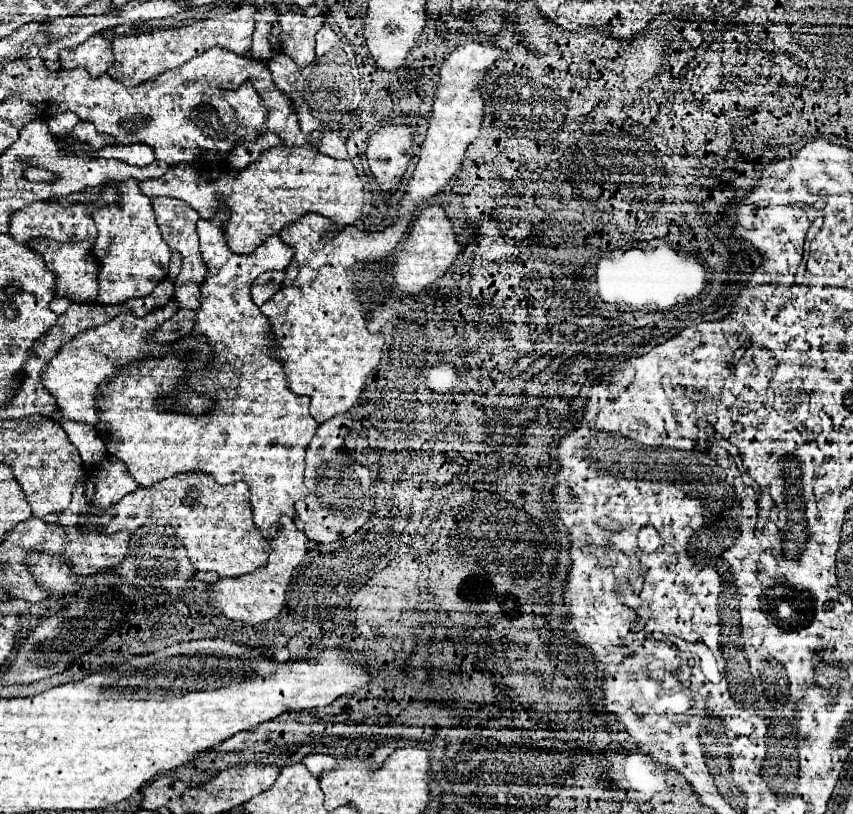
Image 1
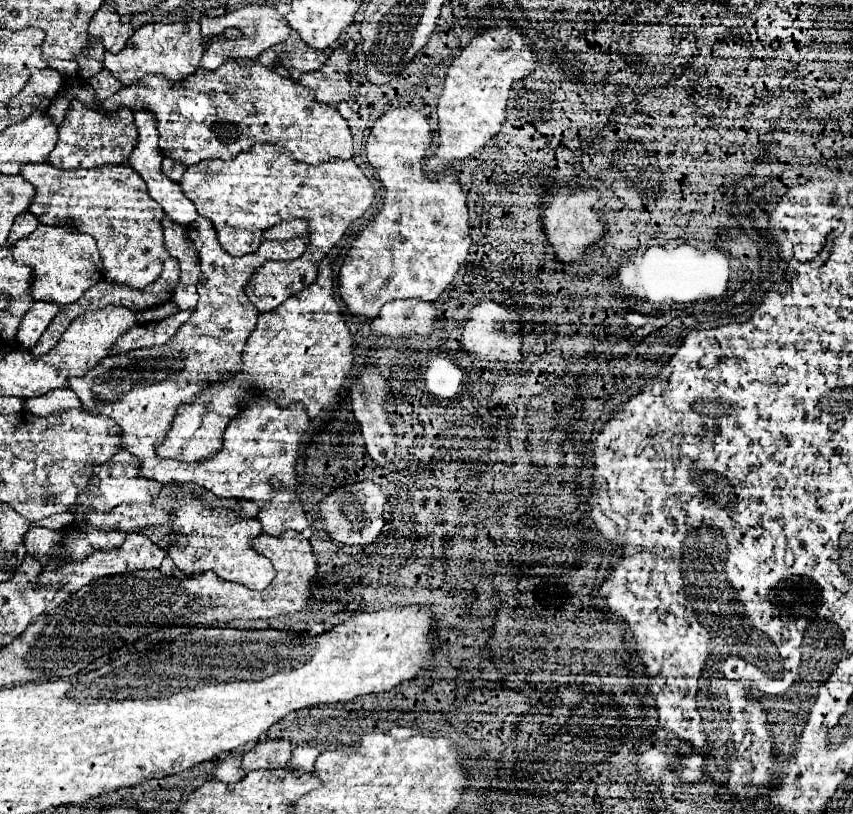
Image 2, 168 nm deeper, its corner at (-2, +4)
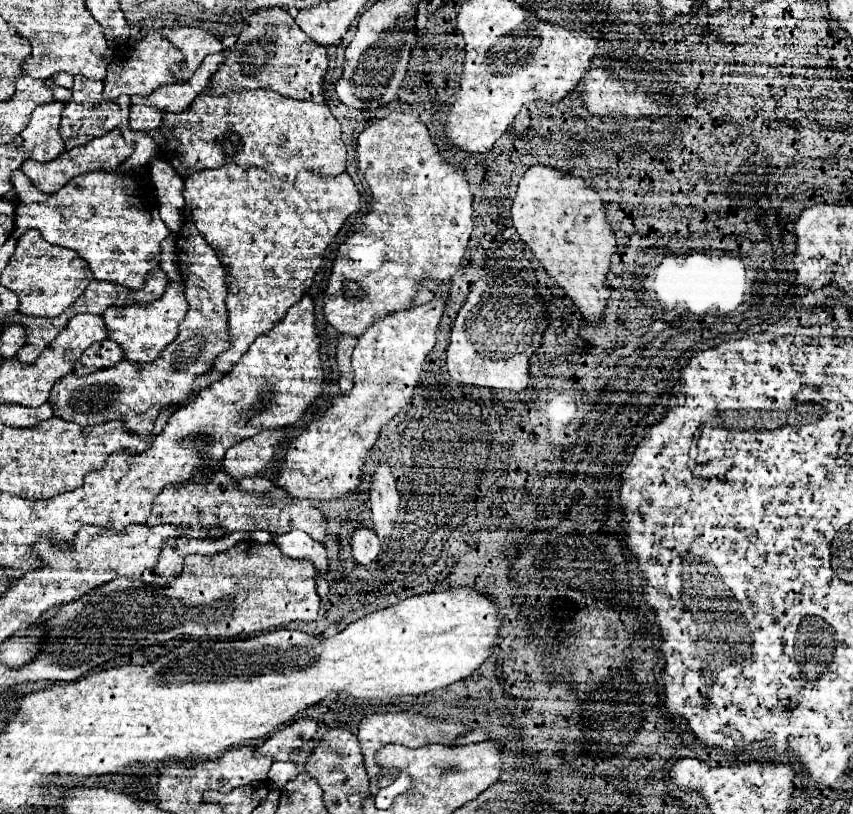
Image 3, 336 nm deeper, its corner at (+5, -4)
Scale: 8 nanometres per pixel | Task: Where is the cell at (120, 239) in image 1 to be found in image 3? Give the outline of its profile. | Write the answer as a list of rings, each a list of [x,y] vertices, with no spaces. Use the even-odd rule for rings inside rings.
[[[22,170],[12,172],[12,184],[18,194],[14,216],[14,236],[36,228],[46,242],[76,250],[92,268],[96,280],[122,284],[130,290],[144,286],[146,276],[160,262],[160,242],[168,228],[158,214],[158,204],[130,176],[108,172],[88,172],[72,178],[54,194],[40,192]]]

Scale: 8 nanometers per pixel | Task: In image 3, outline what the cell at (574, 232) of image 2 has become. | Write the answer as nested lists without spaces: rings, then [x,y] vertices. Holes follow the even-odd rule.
[[[536,164],[528,168],[518,184],[518,192],[512,204],[512,224],[520,224],[520,238],[532,248],[544,270],[558,282],[560,288],[566,290],[566,294],[580,308],[582,316],[588,316],[588,322],[596,324],[604,312],[606,298],[610,296],[606,286],[606,272],[610,268],[610,256],[616,252],[616,238],[610,224],[606,222],[600,196],[590,186],[586,186],[584,180]]]

